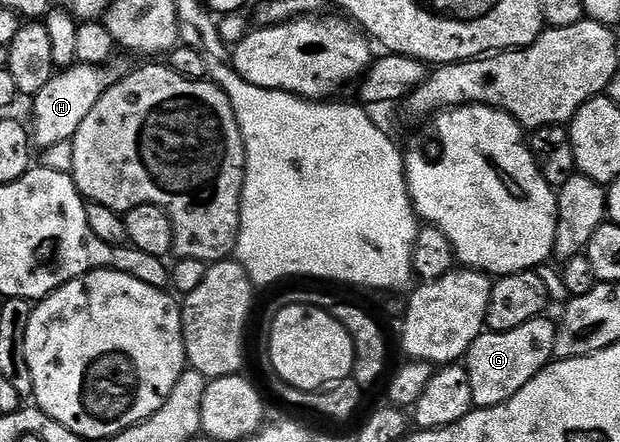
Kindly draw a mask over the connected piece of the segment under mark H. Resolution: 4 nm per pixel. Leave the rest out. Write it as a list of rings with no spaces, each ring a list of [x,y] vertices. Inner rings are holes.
[[[76,63],[65,71],[55,72],[51,81],[40,92],[34,94],[32,98],[32,104],[34,104],[32,141],[37,148],[39,145],[42,149],[50,149],[53,145],[64,144],[63,146],[65,146],[67,143],[73,142],[80,123],[84,123],[84,118],[88,116],[88,111],[92,111],[92,107],[96,107],[96,103],[100,103],[100,95],[104,95],[104,91],[110,89],[112,76],[110,77],[108,70],[109,68],[99,67],[97,65]]]

